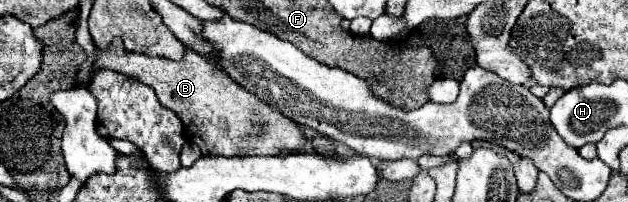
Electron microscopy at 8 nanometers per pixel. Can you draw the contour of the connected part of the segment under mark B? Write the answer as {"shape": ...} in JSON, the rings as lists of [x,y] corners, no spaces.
{"shape":[[[114,40],[108,50],[96,50],[96,58],[100,68],[110,68],[120,74],[134,76],[142,84],[148,84],[156,92],[160,104],[176,112],[186,128],[188,140],[194,142],[204,156],[278,156],[284,150],[290,154],[314,152],[302,126],[272,110],[258,96],[252,96],[224,70],[194,50],[186,50],[184,58],[174,62],[168,58],[152,58],[146,54],[126,52],[122,40]]]}

